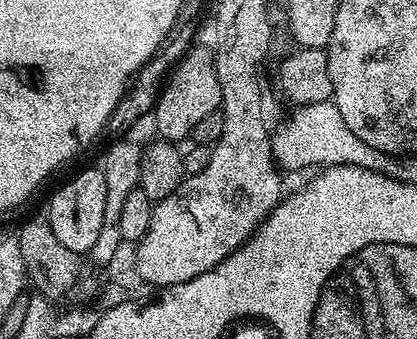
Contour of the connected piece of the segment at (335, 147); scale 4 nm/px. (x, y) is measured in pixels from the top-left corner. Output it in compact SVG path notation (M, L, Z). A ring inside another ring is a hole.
M332 100L298 106L287 121L270 132L273 160L284 172L299 171L307 167L351 165L373 169L393 178L395 163L401 163L401 154L379 152L367 147L344 123Z

